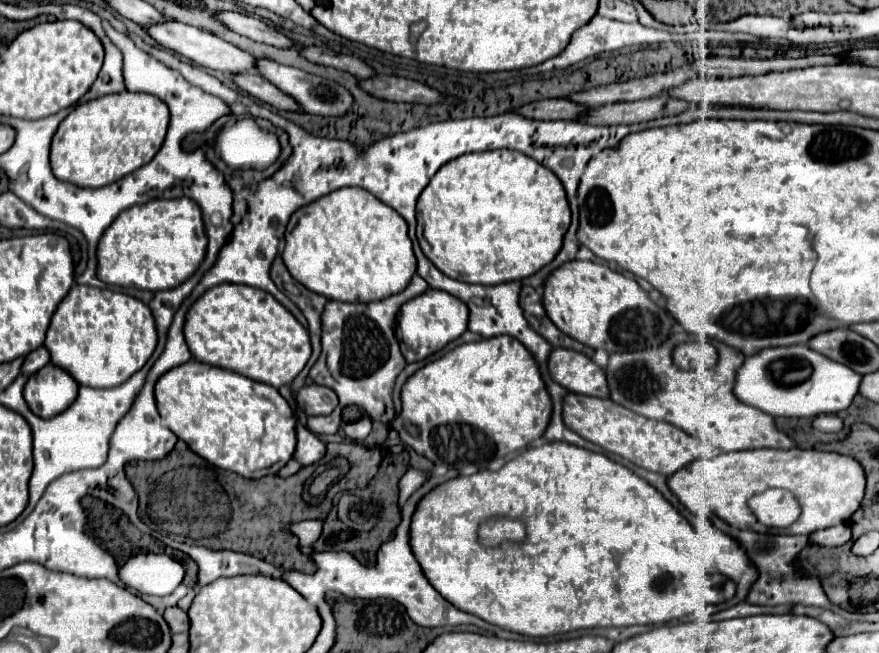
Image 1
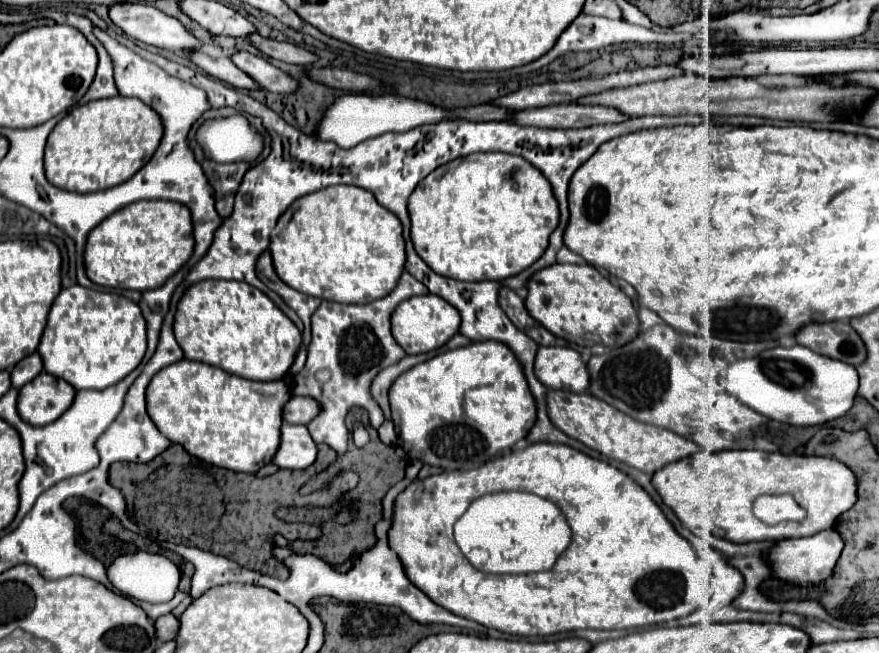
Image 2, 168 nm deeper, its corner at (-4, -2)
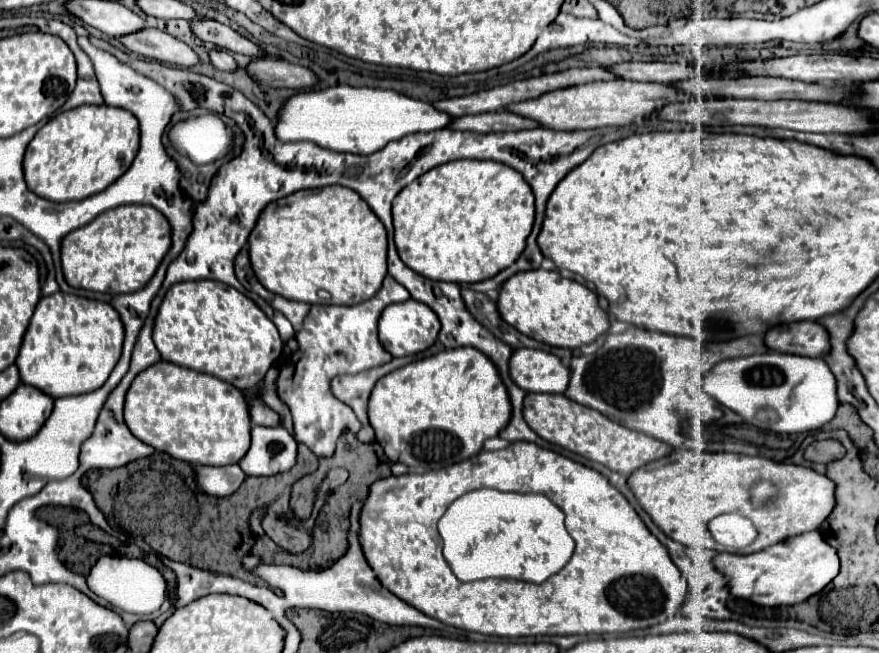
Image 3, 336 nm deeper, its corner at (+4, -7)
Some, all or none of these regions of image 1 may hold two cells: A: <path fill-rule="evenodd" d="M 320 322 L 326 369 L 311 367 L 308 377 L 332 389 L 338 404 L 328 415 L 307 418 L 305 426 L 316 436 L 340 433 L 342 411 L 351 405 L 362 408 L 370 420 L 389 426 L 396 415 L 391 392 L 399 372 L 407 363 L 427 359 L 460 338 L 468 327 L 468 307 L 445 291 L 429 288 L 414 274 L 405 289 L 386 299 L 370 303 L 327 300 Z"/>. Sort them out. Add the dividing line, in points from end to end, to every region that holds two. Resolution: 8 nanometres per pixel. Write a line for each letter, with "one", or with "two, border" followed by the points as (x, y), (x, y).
A: two, border (428, 288), (409, 298), (395, 314), (395, 335), (401, 355), (407, 362)

